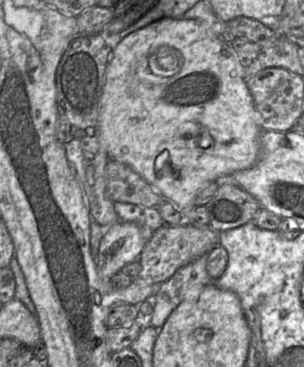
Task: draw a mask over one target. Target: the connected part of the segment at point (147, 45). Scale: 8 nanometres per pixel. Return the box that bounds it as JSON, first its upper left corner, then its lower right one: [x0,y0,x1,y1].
[98,18,263,225]

